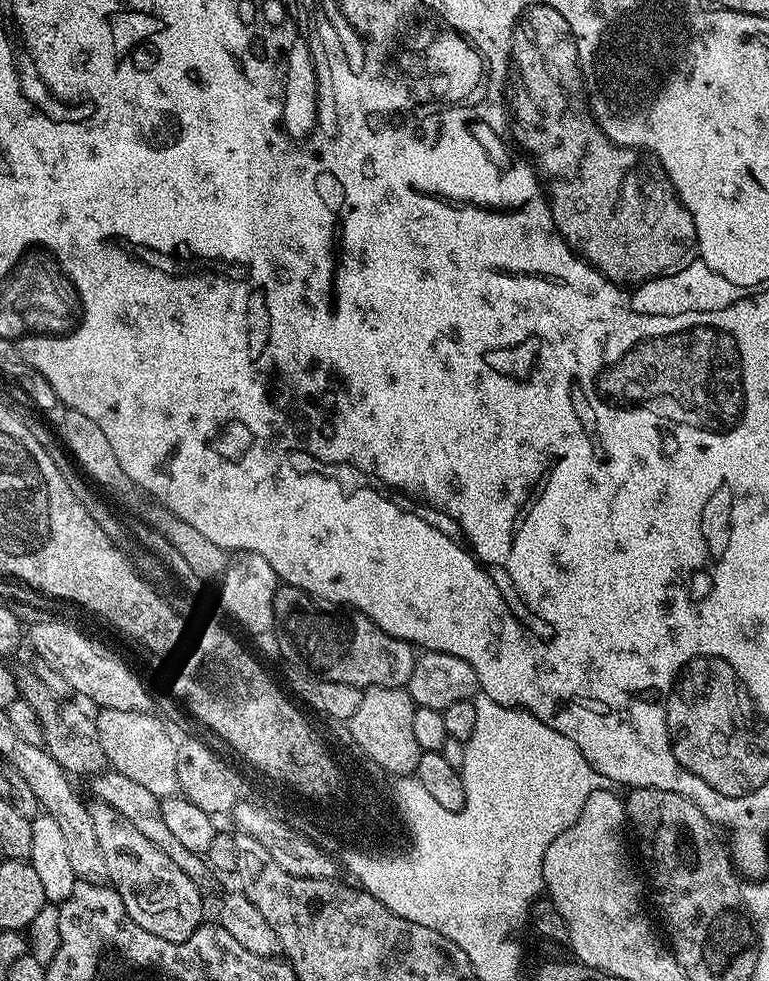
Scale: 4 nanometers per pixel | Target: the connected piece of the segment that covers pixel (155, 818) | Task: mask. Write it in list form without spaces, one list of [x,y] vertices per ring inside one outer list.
[[[105,770],[91,777],[90,784],[92,784],[93,794],[96,795],[95,799],[99,803],[118,810],[118,814],[122,814],[122,818],[131,822],[145,838],[150,838],[150,842],[154,842],[154,846],[158,846],[158,850],[162,850],[162,854],[170,857],[174,866],[178,866],[178,870],[182,870],[182,874],[186,874],[197,886],[203,885],[203,880],[210,876],[210,869],[205,857],[201,853],[186,850],[186,846],[181,846],[174,839],[174,834],[166,827],[166,822],[162,822],[161,797],[150,794],[150,790],[138,786],[138,782],[126,778],[126,774],[115,770]]]

